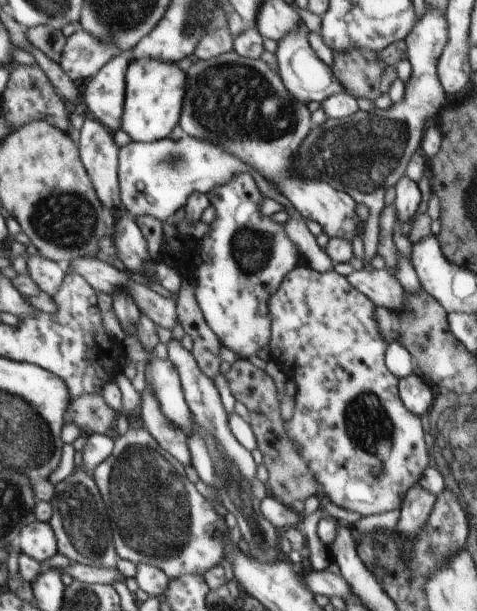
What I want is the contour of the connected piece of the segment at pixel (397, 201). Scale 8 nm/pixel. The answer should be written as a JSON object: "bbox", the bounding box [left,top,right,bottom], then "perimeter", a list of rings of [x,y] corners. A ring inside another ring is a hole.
{"bbox":[394,175,422,224],"perimeter":[[[404,175],[398,180],[395,189],[394,204],[397,219],[401,224],[410,223],[415,219],[414,215],[420,207],[420,201],[422,201],[422,193],[418,188],[417,178]]]}

